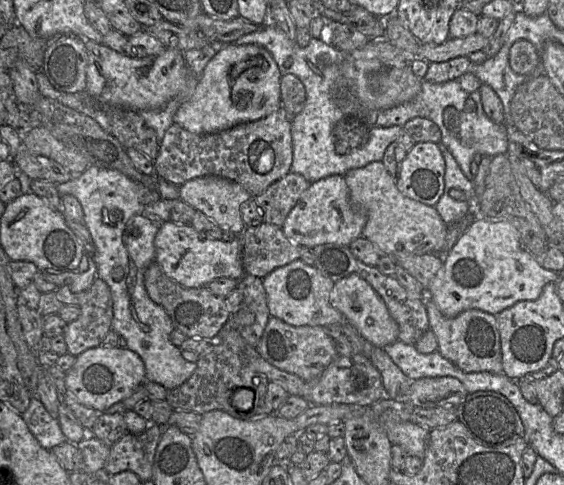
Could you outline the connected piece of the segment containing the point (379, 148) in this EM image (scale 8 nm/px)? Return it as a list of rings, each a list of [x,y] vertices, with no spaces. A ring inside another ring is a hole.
[[[312,37],[306,47],[294,50],[285,62],[288,68],[292,64],[291,74],[296,75],[305,86],[306,100],[302,111],[291,118],[291,135],[293,141],[293,161],[291,171],[301,174],[310,183],[330,175],[345,175],[349,170],[361,168],[374,161],[381,161],[387,147],[397,140],[402,129],[399,125],[382,127],[374,125],[376,113],[361,111],[360,118],[370,126],[368,141],[359,148],[351,149],[349,153],[340,155],[335,151],[333,127],[340,120],[336,118],[338,112],[343,112],[343,104],[338,101],[337,93],[342,85],[342,63],[345,53],[332,44]],[[326,55],[326,66],[317,68],[318,56]]]

